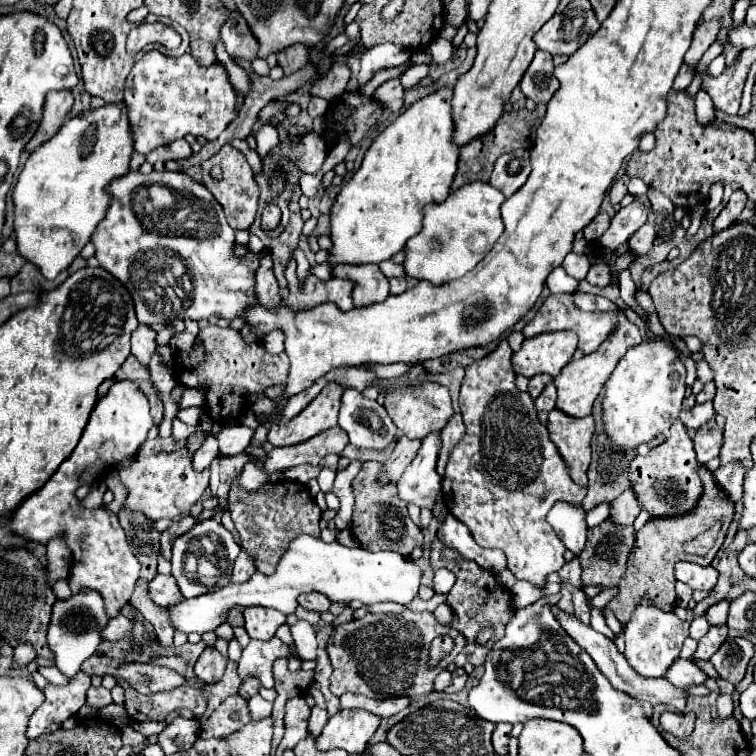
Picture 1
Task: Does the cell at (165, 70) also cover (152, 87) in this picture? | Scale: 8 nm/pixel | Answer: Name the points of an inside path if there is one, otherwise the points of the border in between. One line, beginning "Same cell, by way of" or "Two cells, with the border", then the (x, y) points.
Same cell, by way of (153, 68)

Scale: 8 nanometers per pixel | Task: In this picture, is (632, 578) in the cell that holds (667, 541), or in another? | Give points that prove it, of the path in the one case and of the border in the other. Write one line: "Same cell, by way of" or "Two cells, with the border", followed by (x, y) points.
Same cell, by way of (653, 561)

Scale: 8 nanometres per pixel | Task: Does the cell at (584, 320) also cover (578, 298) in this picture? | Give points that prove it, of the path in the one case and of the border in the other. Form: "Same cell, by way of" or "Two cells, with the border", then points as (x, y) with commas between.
Two cells, with the border (573, 294), (573, 303), (580, 310), (609, 312), (615, 314), (618, 319), (616, 331), (613, 331), (613, 334), (596, 351), (585, 355)

